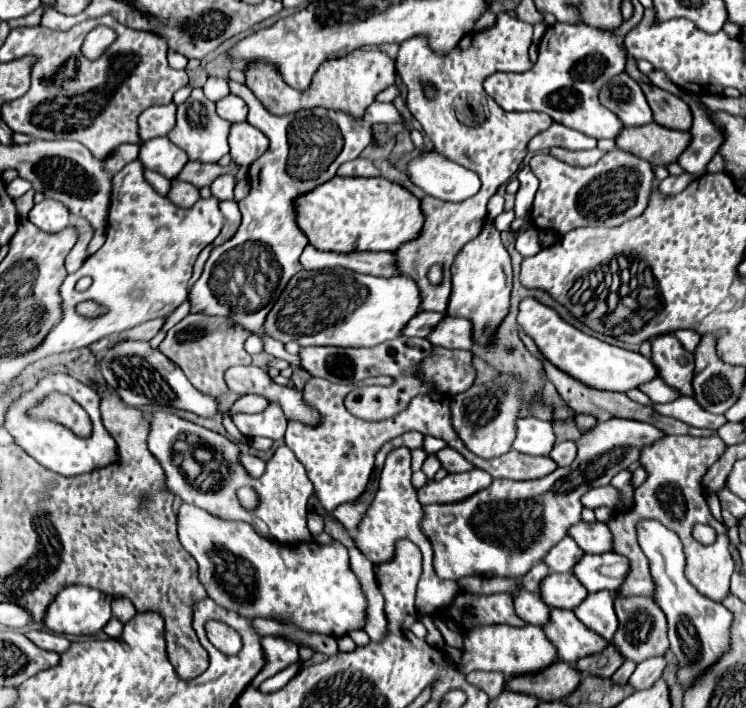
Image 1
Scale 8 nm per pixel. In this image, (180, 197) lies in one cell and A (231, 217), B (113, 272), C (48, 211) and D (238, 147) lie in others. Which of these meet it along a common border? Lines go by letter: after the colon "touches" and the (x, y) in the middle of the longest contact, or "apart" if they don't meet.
A: apart
B: touches (179, 205)
C: apart
D: apart

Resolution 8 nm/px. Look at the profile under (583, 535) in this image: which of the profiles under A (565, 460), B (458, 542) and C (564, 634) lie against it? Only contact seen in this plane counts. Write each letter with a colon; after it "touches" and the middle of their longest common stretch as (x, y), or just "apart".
A: apart
B: touches (571, 525)
C: apart

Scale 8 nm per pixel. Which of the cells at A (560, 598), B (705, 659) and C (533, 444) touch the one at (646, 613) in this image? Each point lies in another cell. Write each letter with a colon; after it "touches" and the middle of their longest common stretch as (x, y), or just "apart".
A: apart
B: touches (666, 621)
C: apart

